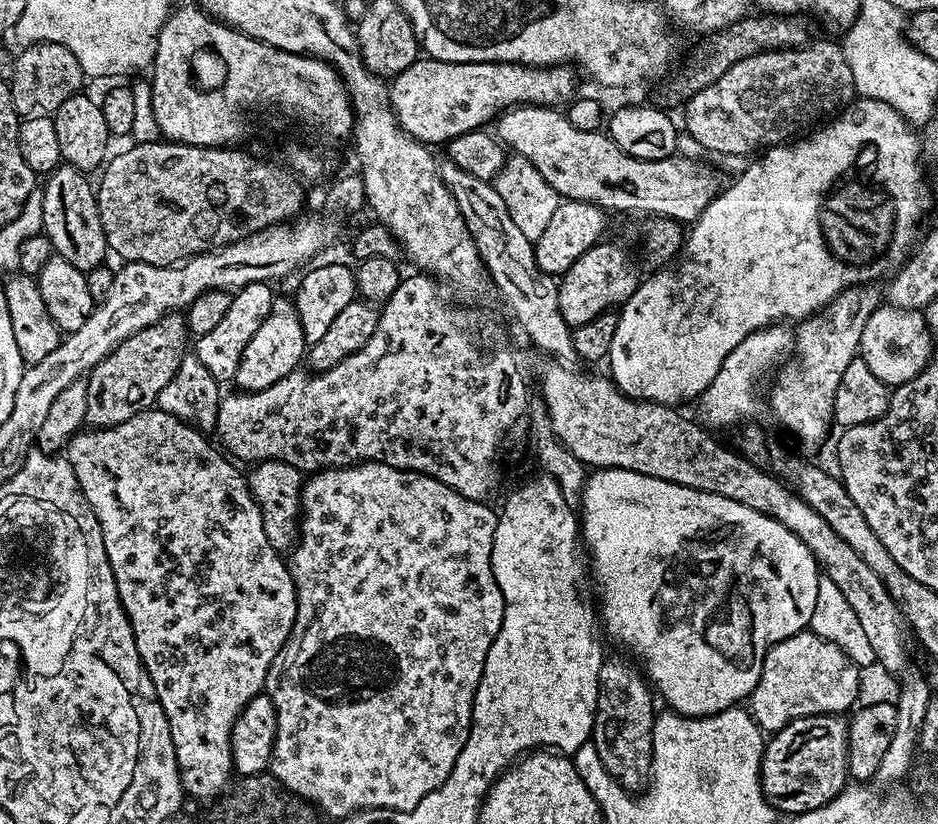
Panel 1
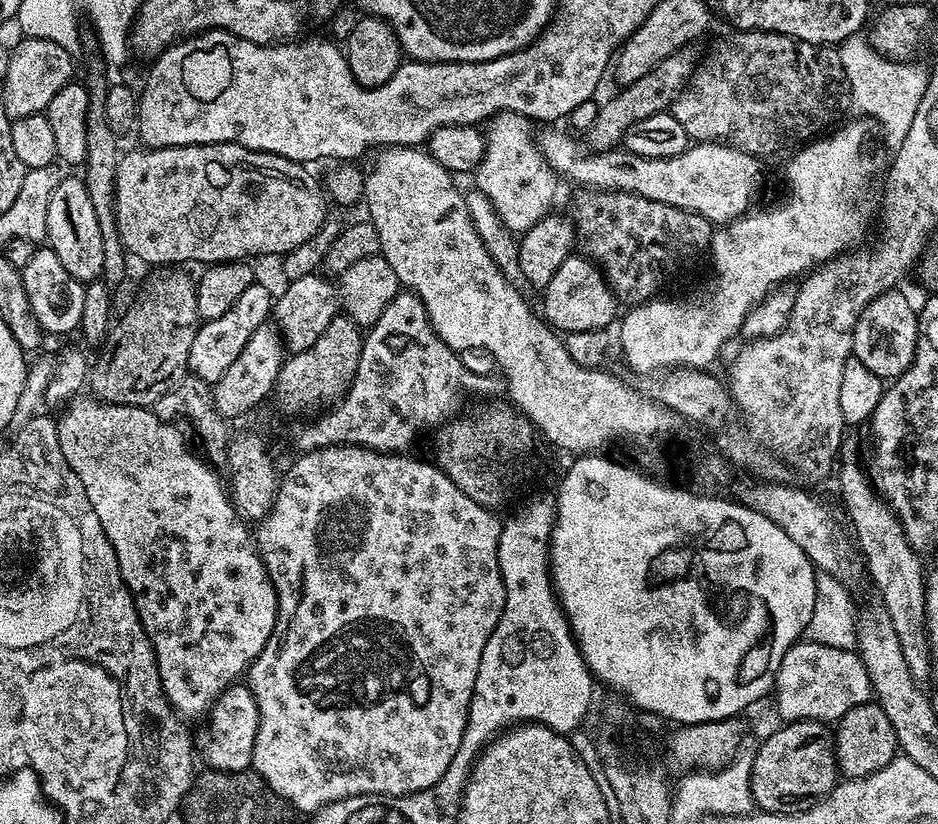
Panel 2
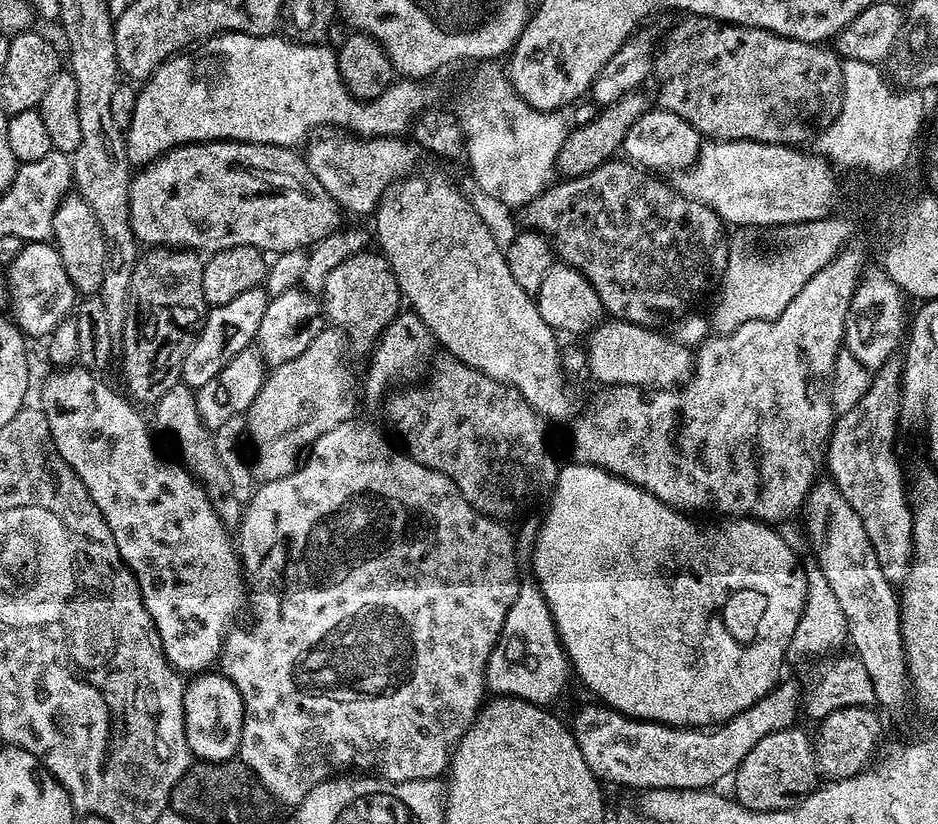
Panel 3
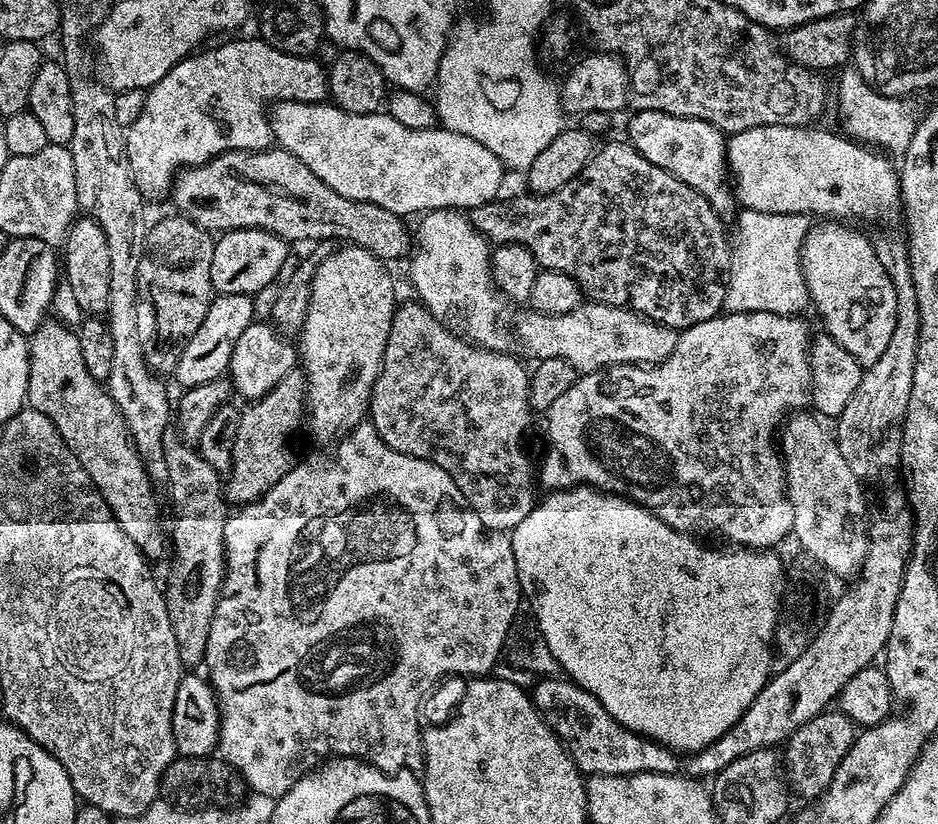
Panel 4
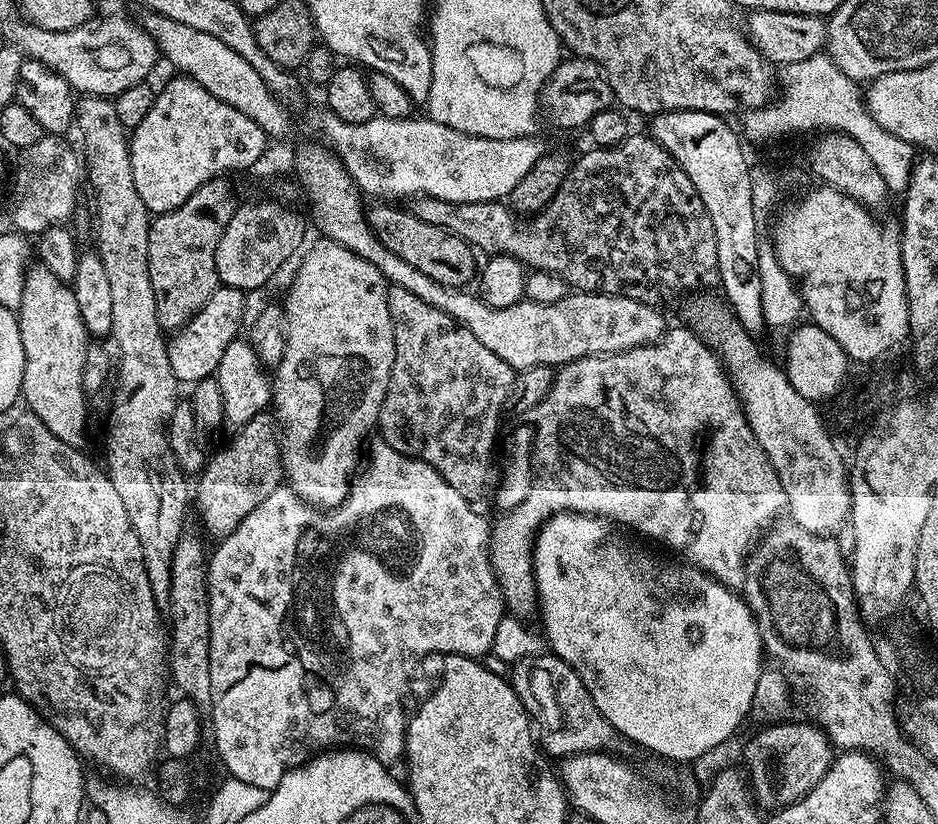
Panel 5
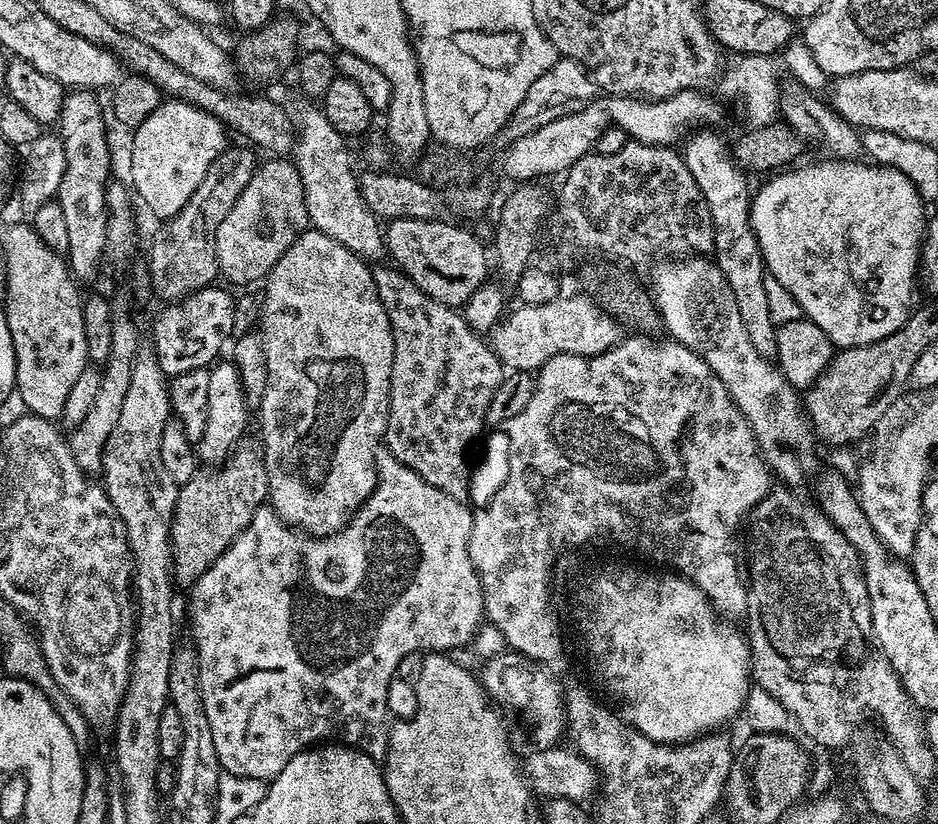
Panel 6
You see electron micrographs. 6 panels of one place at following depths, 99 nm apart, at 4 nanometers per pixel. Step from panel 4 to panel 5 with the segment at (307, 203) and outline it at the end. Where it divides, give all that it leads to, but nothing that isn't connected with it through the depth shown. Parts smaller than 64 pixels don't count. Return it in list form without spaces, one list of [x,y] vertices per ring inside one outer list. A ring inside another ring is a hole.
[[[380,202],[377,208],[369,207],[366,212],[366,219],[372,231],[379,236],[381,243],[385,244],[402,262],[410,262],[414,270],[420,270],[422,274],[432,278],[442,286],[450,288],[464,288],[473,283],[478,272],[477,253],[472,245],[466,243],[462,238],[458,238],[452,232],[447,232],[444,228],[430,226],[430,222],[422,222],[410,210],[404,212],[400,208],[391,208],[391,203]]]

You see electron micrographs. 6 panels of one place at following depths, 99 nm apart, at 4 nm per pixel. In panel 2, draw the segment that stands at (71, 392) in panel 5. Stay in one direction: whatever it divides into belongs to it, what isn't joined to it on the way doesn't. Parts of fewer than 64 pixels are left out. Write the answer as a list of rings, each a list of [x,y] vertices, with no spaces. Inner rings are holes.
[[[77,394],[64,405],[56,420],[55,443],[60,443],[60,452],[63,463],[73,472],[78,474],[78,482],[86,490],[86,498],[90,498],[90,506],[94,506],[94,514],[98,514],[98,522],[102,522],[102,530],[110,542],[110,546],[116,551],[120,576],[124,579],[124,585],[128,587],[128,593],[136,604],[136,613],[144,627],[144,633],[148,641],[152,643],[152,650],[156,654],[156,665],[160,671],[160,680],[164,683],[164,692],[168,700],[181,717],[203,717],[209,711],[217,698],[228,689],[229,684],[235,684],[245,675],[246,669],[252,661],[262,654],[266,642],[272,637],[272,631],[276,625],[276,590],[272,585],[272,579],[264,568],[260,557],[260,551],[256,548],[256,542],[245,517],[236,510],[235,503],[224,488],[220,480],[215,476],[213,469],[199,455],[196,456],[188,449],[184,436],[179,432],[175,423],[160,420],[155,411],[147,407],[134,405],[118,405],[105,403],[92,394]]]

